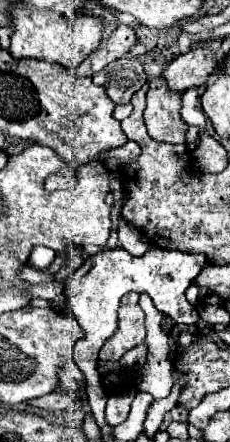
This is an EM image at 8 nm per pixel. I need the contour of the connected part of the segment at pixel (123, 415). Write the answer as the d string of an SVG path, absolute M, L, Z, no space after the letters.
M110 394L108 404L106 404L106 422L108 426L118 426L128 418L130 404L132 404L132 394Z

